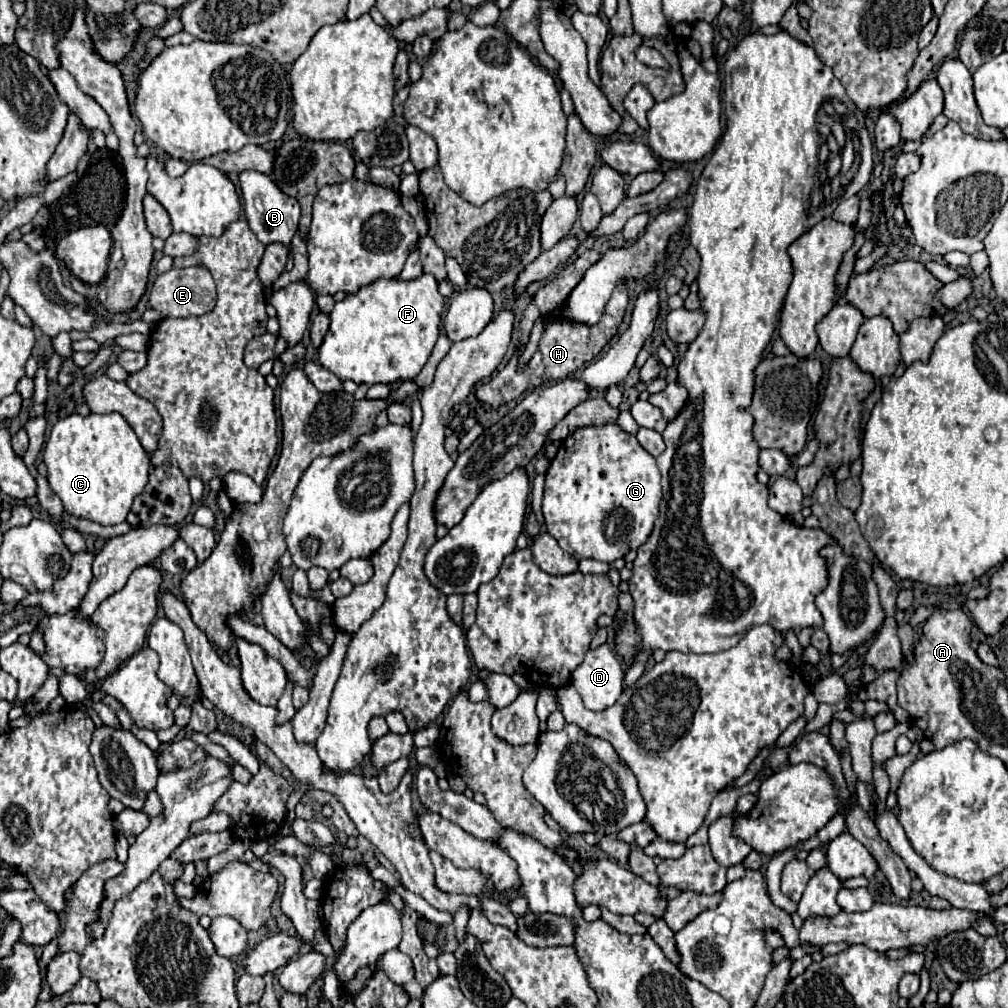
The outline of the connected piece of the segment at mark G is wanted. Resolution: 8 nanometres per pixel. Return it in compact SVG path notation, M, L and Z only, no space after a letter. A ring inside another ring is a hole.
M616 423L594 425L576 429L560 443L558 453L546 473L542 515L548 533L574 559L596 559L612 563L616 559L622 559L628 551L638 549L646 543L654 525L654 517L658 515L660 499L662 487L656 459L638 443L636 435L626 433Z

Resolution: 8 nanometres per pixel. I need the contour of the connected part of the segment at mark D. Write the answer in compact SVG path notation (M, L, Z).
M608 643L590 649L572 673L572 685L578 689L584 705L590 711L604 711L612 707L622 695L624 671L618 655Z

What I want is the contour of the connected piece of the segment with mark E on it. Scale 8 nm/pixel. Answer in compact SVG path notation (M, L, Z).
M188 267L188 269L176 269L162 273L154 289L150 293L150 307L160 311L164 317L200 317L210 313L216 307L216 285L208 269L202 267Z

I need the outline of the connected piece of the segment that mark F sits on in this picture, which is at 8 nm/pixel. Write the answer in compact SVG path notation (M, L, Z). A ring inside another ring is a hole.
M424 273L412 281L390 281L378 279L368 287L362 287L356 295L348 295L344 301L336 303L330 313L330 331L318 349L320 363L332 371L338 379L352 379L356 385L374 383L396 383L414 379L426 365L440 331L440 313L444 311L444 297L438 293L438 281Z

